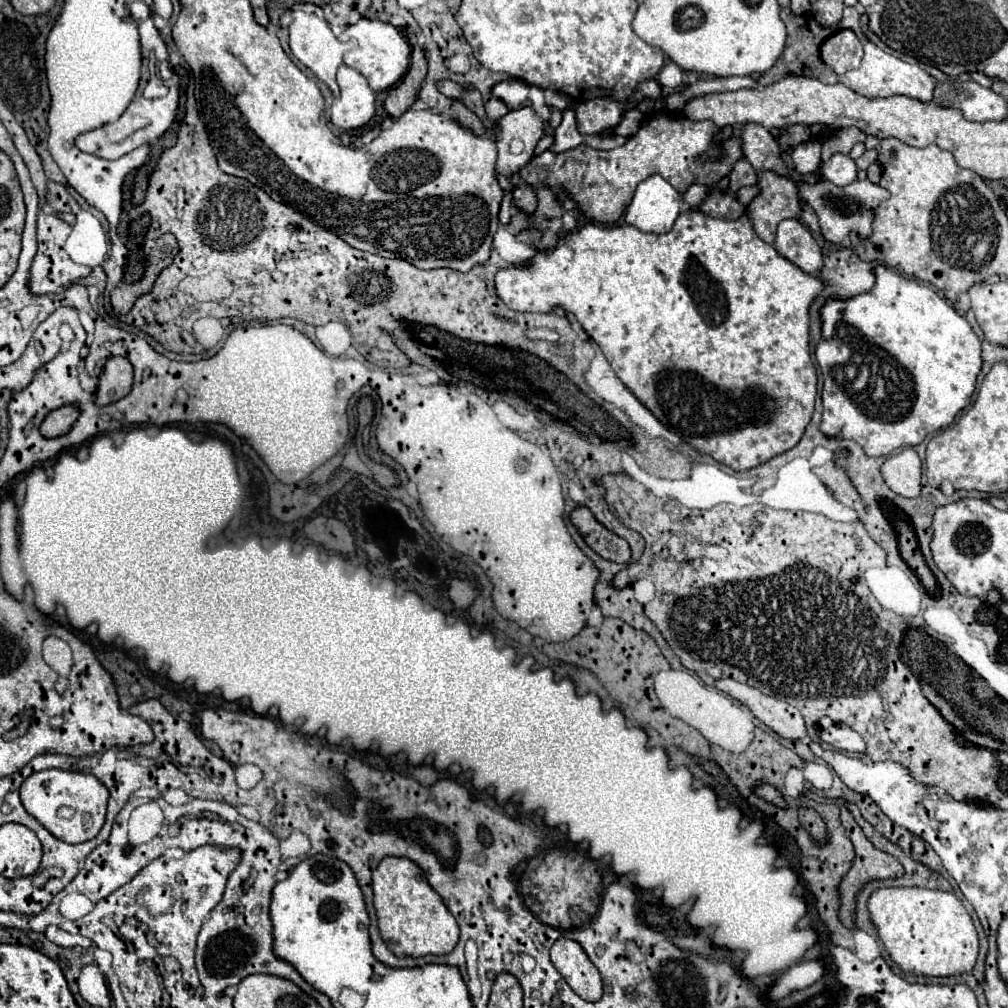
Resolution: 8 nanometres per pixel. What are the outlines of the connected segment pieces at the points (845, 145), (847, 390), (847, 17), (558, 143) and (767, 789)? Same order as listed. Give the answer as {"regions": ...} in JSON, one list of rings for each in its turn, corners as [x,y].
{"regions":[[[[840,129],[840,131],[836,131],[836,133],[822,145],[822,159],[820,159],[819,168],[826,159],[832,157],[832,153],[850,153],[850,149],[854,147],[854,143],[864,141],[864,139],[866,139],[864,133],[860,133],[858,129]]],[[[874,267],[876,285],[870,293],[850,301],[830,299],[822,307],[822,343],[816,347],[816,361],[824,375],[824,415],[820,431],[828,437],[842,437],[860,443],[866,455],[890,455],[898,447],[916,447],[926,435],[948,427],[954,417],[970,405],[976,379],[982,367],[980,339],[946,299],[896,271]]],[[[844,7],[844,17],[842,21],[838,23],[838,29],[844,29],[844,27],[850,27],[852,31],[858,31],[858,25],[860,25],[860,15],[854,7]]],[[[564,109],[562,115],[562,123],[554,129],[554,143],[550,145],[550,151],[554,153],[564,153],[584,143],[584,135],[580,135],[576,129],[576,111]]],[[[760,783],[760,785],[756,785],[756,787],[754,787],[754,795],[758,795],[760,799],[764,799],[766,803],[770,803],[770,805],[774,805],[774,807],[780,807],[780,809],[786,807],[786,801],[784,801],[782,793],[780,793],[774,785],[770,785],[770,783]]]]}

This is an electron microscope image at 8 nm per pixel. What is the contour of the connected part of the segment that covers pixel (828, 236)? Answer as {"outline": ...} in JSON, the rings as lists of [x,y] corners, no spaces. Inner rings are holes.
{"outline":[[[796,181],[798,185],[798,197],[810,205],[820,223],[822,237],[834,245],[842,245],[842,241],[856,231],[860,241],[870,239],[872,235],[872,221],[874,221],[874,209],[882,203],[882,199],[888,199],[888,191],[872,181],[854,181],[846,187],[838,187],[830,181],[820,181],[820,183],[806,183],[806,181]]]}

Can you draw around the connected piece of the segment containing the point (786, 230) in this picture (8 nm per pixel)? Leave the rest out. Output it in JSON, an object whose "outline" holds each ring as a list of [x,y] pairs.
{"outline":[[[786,219],[778,225],[774,247],[782,257],[790,259],[794,265],[798,265],[806,273],[814,275],[824,267],[822,251],[816,239],[796,219]]]}

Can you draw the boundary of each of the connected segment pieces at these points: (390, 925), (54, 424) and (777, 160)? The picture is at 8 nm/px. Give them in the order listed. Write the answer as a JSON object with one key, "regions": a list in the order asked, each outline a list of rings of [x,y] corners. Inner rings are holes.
{"regions":[[[[386,857],[380,861],[380,865],[372,873],[372,887],[374,887],[374,909],[378,915],[378,929],[388,945],[388,949],[396,957],[424,957],[424,955],[446,955],[450,953],[460,937],[460,929],[456,925],[456,919],[452,913],[448,913],[446,905],[442,903],[440,895],[430,887],[430,883],[424,879],[424,871],[408,861],[406,857]]],[[[74,405],[60,407],[60,409],[52,411],[52,413],[44,419],[40,431],[42,431],[42,435],[48,437],[48,439],[60,437],[60,435],[68,433],[68,429],[76,423],[76,417],[78,417],[78,413],[74,411]]],[[[748,123],[742,129],[744,157],[756,171],[772,171],[780,177],[790,179],[790,169],[782,159],[782,149],[772,133],[756,123]]]]}

